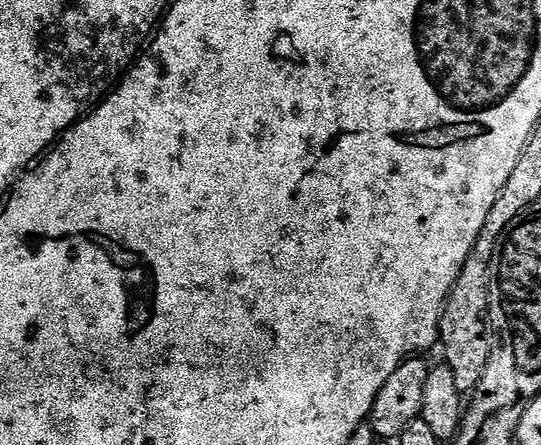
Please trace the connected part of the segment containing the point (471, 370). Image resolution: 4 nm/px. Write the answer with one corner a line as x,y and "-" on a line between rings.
496,210
485,218
485,226
481,234
477,234
477,242
447,296
443,305
443,316
439,320
439,340
443,344
442,359
453,370
453,378
457,378
460,390
471,390
479,383
485,374
489,354
491,353
491,340
489,339
489,297
487,291
491,285
491,259
495,257
495,247
503,237
507,225
515,221
516,213

